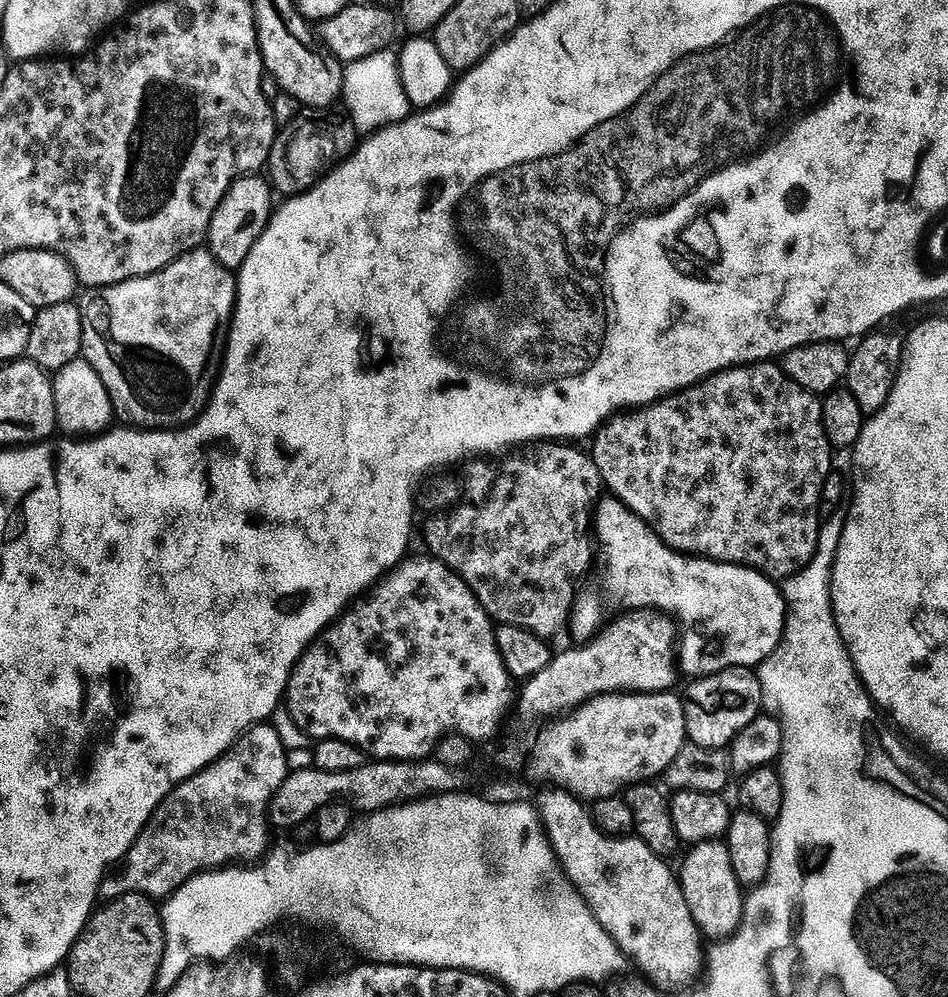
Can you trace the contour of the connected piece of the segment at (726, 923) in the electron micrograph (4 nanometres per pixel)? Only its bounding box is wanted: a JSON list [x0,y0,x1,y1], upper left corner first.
[678,839,746,942]

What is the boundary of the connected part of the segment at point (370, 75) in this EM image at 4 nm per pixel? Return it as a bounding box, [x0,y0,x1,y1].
[342,50,410,134]

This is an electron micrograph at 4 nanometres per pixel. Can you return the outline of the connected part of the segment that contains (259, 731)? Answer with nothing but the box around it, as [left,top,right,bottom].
[106,726,290,902]

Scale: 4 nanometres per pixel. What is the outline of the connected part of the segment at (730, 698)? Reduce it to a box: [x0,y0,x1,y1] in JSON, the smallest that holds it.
[683,670,764,750]

